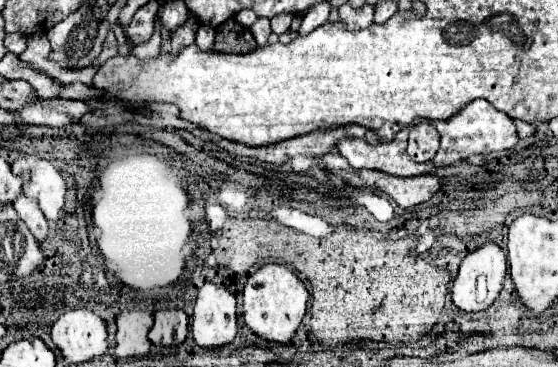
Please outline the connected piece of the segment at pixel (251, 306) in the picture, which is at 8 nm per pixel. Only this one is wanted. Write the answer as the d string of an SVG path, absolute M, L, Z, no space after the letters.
M268 264L256 270L244 288L244 304L242 304L242 316L246 326L260 338L276 344L290 344L294 338L308 302L308 290L302 284L302 280L286 266Z

